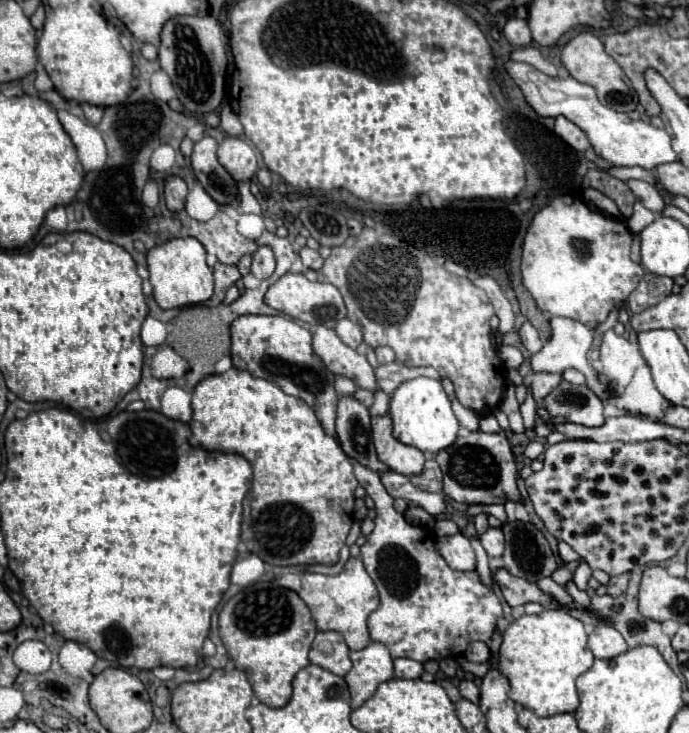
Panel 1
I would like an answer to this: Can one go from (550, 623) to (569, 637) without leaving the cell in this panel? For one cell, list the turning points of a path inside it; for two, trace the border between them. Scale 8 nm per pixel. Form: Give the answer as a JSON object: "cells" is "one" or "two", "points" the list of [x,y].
{"cells":"one","points":[[559,632]]}

